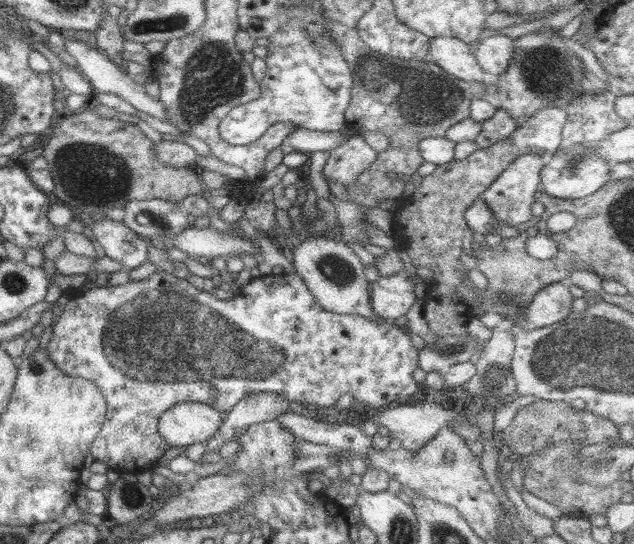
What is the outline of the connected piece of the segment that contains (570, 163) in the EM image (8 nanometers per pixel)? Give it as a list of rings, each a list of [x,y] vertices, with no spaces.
[[[587,142],[563,146],[547,158],[541,169],[540,190],[555,198],[563,200],[577,200],[593,194],[597,189],[611,181],[611,164],[603,160],[597,152],[593,152],[593,145]]]

